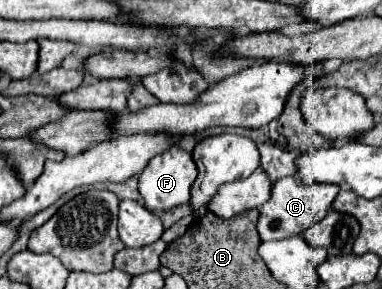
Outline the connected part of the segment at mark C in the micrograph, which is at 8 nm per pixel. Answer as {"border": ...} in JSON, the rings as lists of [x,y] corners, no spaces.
{"border":[[[284,177],[274,183],[272,197],[268,203],[260,207],[260,219],[258,219],[258,233],[262,241],[276,241],[290,235],[302,235],[310,225],[322,221],[338,195],[338,185],[324,185],[314,183],[312,187],[304,187],[296,177]]]}

